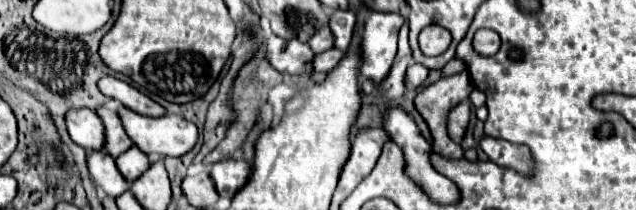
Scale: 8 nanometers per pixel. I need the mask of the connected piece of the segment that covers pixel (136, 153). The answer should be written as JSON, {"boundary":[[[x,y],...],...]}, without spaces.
{"boundary":[[[131,147],[125,153],[121,153],[117,159],[117,169],[121,171],[121,175],[131,183],[135,181],[143,171],[147,171],[149,165],[149,157],[139,149],[139,147]]]}

